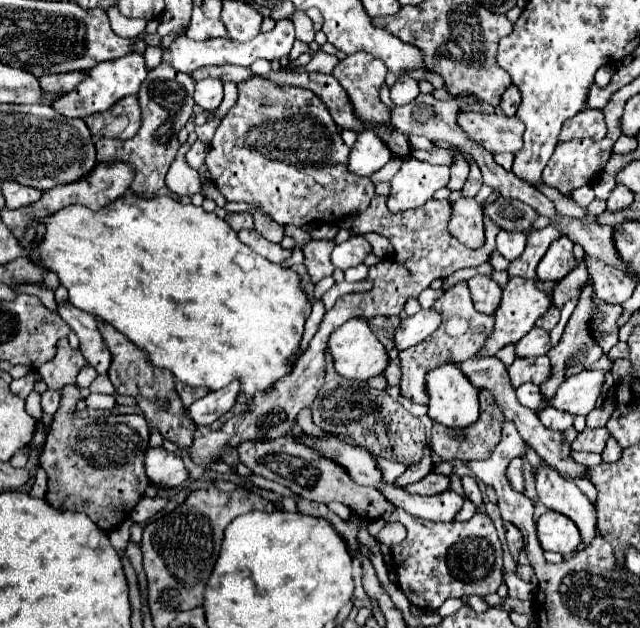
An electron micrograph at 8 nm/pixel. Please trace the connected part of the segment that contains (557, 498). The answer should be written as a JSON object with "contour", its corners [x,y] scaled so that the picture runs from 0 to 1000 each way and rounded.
{"contour":[[[852,734],[845,737],[845,744],[839,744],[836,760],[842,798],[855,811],[886,820],[905,839],[911,865],[920,868],[933,849],[933,839],[930,839],[930,807],[920,801],[917,788],[908,785],[908,779],[895,766],[873,756],[873,750],[855,740]]]}

